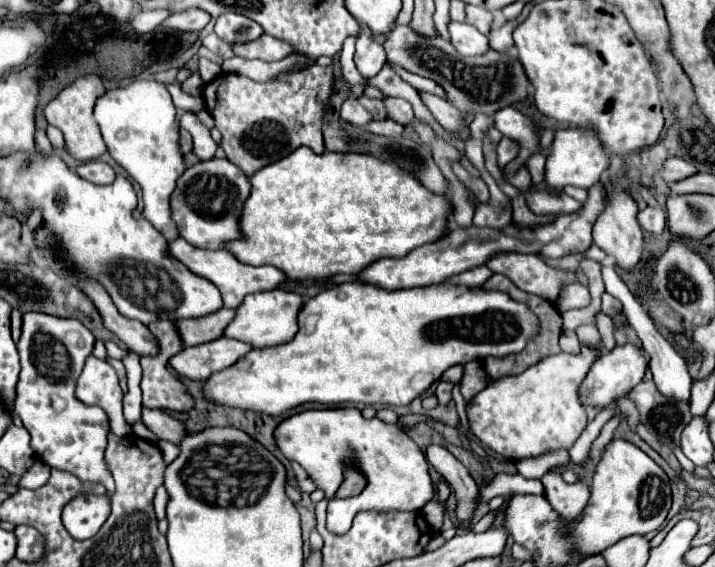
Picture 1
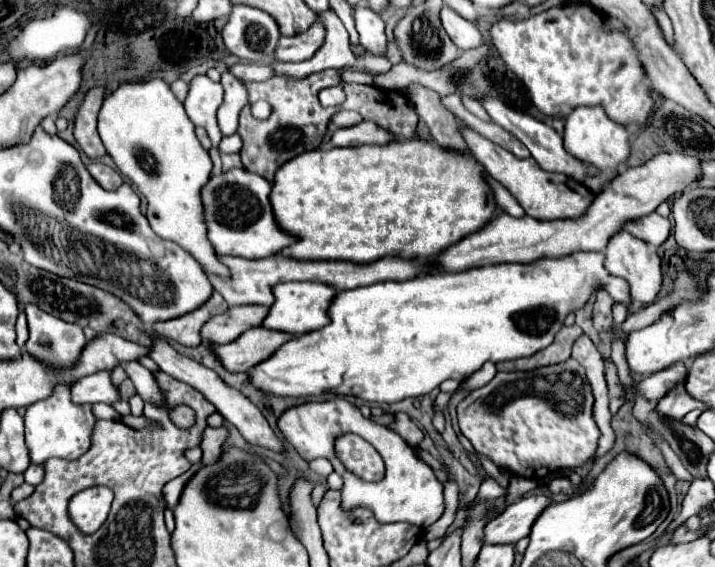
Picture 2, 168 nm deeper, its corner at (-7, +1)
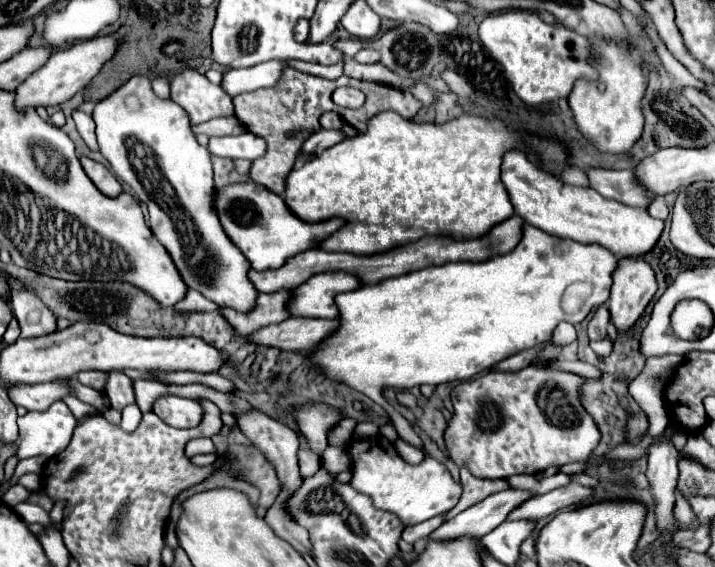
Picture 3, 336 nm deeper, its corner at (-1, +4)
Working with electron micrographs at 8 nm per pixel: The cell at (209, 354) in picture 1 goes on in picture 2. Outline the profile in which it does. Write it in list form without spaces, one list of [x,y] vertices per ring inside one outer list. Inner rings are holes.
[[[253,327],[239,339],[227,345],[217,345],[213,351],[229,371],[251,371],[255,365],[271,357],[283,343],[295,335],[281,335],[277,331],[265,331],[265,327]]]

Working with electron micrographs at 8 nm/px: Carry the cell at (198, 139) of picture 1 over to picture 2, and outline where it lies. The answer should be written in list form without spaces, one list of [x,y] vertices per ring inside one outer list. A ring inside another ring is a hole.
[[[197,75],[189,83],[189,95],[185,99],[185,111],[195,125],[207,129],[213,147],[221,141],[221,131],[217,127],[215,113],[223,103],[223,87],[221,83],[213,83],[207,75]]]

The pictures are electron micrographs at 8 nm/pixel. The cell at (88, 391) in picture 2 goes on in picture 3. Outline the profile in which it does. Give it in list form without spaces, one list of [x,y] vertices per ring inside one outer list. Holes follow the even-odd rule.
[[[47,382],[47,384],[21,384],[9,388],[9,396],[13,404],[23,406],[27,410],[47,410],[53,402],[63,400],[65,396],[73,396],[73,388],[61,382]]]

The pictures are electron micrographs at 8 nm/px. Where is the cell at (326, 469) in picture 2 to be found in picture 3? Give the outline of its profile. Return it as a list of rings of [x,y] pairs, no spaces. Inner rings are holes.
[[[327,448],[325,454],[321,456],[321,466],[327,468],[329,474],[339,474],[343,470],[349,470],[351,460],[349,460],[345,450],[341,452],[341,450],[335,450],[335,448]]]

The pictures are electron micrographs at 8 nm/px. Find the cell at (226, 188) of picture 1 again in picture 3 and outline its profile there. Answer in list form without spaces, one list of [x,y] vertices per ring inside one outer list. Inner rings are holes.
[[[235,182],[223,190],[217,190],[215,210],[229,240],[243,252],[243,256],[251,262],[251,268],[255,270],[279,268],[283,266],[283,260],[287,260],[287,256],[317,248],[317,242],[321,238],[343,226],[341,218],[331,218],[319,224],[303,222],[285,206],[281,196],[255,182]]]

